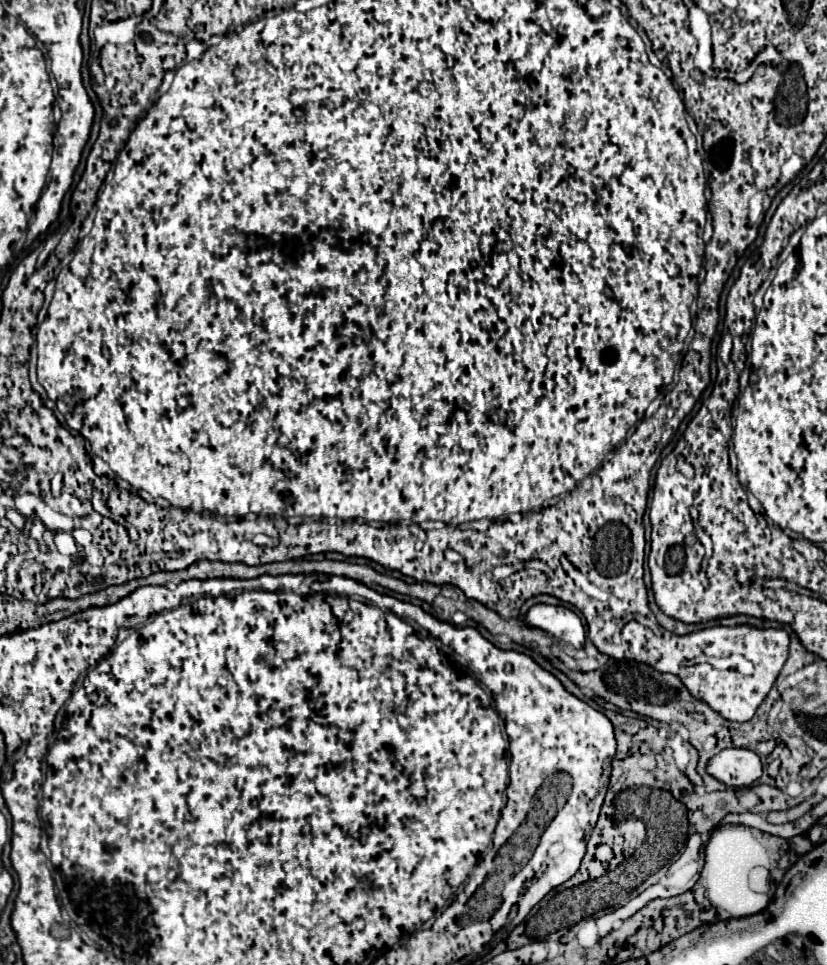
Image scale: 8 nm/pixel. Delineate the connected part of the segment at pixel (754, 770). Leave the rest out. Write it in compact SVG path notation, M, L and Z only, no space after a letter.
M724 749L708 761L706 773L728 787L742 789L760 779L762 761L750 749Z

